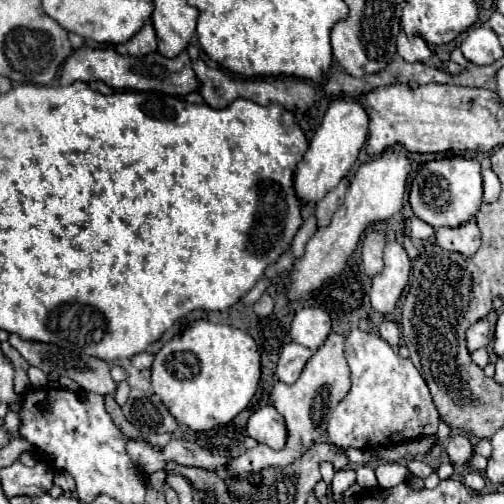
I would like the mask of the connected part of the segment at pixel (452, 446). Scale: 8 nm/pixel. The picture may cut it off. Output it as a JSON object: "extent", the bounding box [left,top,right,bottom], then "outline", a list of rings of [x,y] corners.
{"extent":[445,434,473,466],"outline":[[[459,434],[459,436],[453,436],[453,438],[445,444],[445,450],[447,450],[451,462],[453,462],[455,466],[461,466],[461,464],[465,464],[465,462],[471,458],[471,454],[473,454],[473,444],[469,442],[467,436],[461,436],[461,434]]]}

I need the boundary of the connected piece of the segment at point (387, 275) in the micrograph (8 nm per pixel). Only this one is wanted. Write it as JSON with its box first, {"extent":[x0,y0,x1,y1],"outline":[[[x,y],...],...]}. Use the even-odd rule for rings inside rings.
{"extent":[371,242,411,316],"outline":[[[389,242],[385,248],[385,266],[371,280],[371,306],[375,312],[387,316],[395,310],[405,286],[409,284],[411,260],[399,242]]]}

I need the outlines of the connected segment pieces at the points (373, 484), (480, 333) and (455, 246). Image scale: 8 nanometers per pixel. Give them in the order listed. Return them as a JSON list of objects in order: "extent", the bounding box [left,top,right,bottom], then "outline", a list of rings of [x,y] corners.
[{"extent":[357,464,377,490],"outline":[[[371,464],[359,466],[357,468],[357,484],[365,490],[375,490],[377,488],[377,480],[375,480],[375,468]]]},{"extent":[467,320,489,352],"outline":[[[477,320],[469,330],[467,330],[467,348],[469,352],[475,352],[477,348],[485,348],[489,344],[489,322]]]},{"extent":[437,220,481,256],"outline":[[[475,220],[461,224],[459,228],[439,228],[437,230],[437,244],[445,250],[461,252],[463,256],[471,256],[481,246],[481,236]]]}]

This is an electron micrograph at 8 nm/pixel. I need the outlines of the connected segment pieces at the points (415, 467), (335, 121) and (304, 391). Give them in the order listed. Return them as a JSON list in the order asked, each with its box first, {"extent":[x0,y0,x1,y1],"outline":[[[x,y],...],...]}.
[{"extent":[407,458,434,480],"outline":[[[414,458],[408,459],[407,468],[413,476],[423,480],[434,472],[428,464]]]},{"extent":[293,100,369,206],"outline":[[[333,100],[329,104],[319,130],[315,132],[309,144],[309,150],[305,152],[303,160],[297,164],[295,170],[293,188],[295,188],[295,196],[299,196],[303,204],[315,206],[331,188],[339,184],[339,180],[343,180],[349,174],[349,170],[357,160],[359,150],[367,140],[367,128],[369,128],[369,116],[359,102]]]},{"extent":[229,332,351,484],"outline":[[[331,332],[325,344],[311,356],[311,360],[305,364],[299,380],[293,386],[277,386],[273,388],[273,404],[279,414],[283,414],[287,430],[289,430],[289,440],[283,450],[271,450],[265,444],[257,444],[257,448],[247,450],[245,454],[233,458],[229,464],[231,476],[241,476],[241,478],[251,478],[253,484],[259,484],[259,476],[249,476],[251,472],[259,472],[269,466],[287,466],[295,458],[299,458],[303,452],[307,452],[327,430],[327,420],[331,418],[331,412],[343,400],[343,396],[351,388],[351,378],[349,378],[349,366],[345,362],[345,336]]]}]

